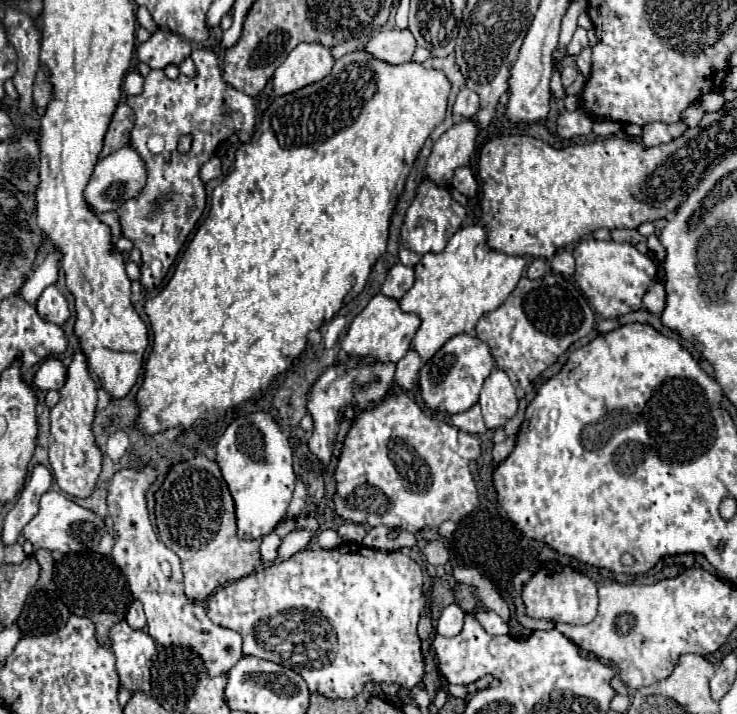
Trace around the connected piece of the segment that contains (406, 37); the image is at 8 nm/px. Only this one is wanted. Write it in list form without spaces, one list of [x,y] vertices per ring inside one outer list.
[[[383,28],[377,34],[373,34],[367,40],[367,44],[363,46],[363,50],[369,52],[371,56],[375,56],[377,60],[393,64],[393,66],[409,62],[415,48],[417,48],[417,44],[415,44],[415,38],[411,36],[411,32],[399,30],[399,28],[393,28],[393,30]]]

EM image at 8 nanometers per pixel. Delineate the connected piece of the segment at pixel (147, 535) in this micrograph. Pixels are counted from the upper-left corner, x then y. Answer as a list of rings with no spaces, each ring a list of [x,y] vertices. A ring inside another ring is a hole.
[[[131,468],[119,470],[109,482],[107,506],[113,518],[113,530],[117,534],[117,542],[113,548],[113,562],[121,568],[131,594],[143,602],[147,616],[149,636],[167,648],[187,648],[195,652],[209,676],[227,674],[243,656],[241,652],[241,636],[235,630],[221,628],[207,616],[203,604],[193,604],[183,592],[183,572],[181,562],[175,552],[171,552],[161,540],[157,540],[149,514],[145,492],[149,484],[155,480],[153,468],[143,468],[135,472]]]

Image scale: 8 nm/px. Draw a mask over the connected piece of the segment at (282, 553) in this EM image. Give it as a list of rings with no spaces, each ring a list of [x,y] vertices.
[[[293,530],[291,534],[287,534],[283,538],[283,544],[279,548],[279,556],[277,556],[277,562],[283,562],[287,558],[291,558],[295,552],[299,550],[305,550],[305,546],[309,544],[309,540],[313,538],[313,530]]]

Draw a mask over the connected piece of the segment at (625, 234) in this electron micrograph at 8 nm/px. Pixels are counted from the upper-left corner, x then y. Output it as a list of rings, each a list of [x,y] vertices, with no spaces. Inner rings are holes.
[[[611,230],[611,240],[613,242],[627,242],[627,244],[639,244],[645,242],[645,238],[637,230]]]

